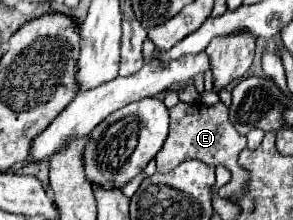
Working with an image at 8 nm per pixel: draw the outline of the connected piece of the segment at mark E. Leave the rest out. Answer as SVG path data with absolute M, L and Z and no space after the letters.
M177 102L173 108L169 108L171 114L171 128L169 138L165 142L165 148L157 154L157 172L171 172L173 166L179 166L185 160L201 160L211 166L225 166L231 172L231 180L220 190L218 195L222 198L229 196L245 195L249 173L241 170L238 164L239 154L243 148L247 148L247 138L235 132L227 118L227 106L215 104L215 106L203 106L203 104L185 104Z

